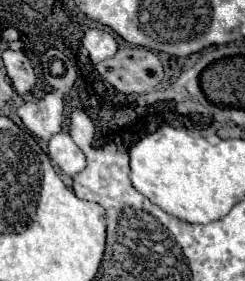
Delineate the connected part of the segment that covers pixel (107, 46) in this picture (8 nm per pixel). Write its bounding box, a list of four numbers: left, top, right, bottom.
[82,29,118,63]

